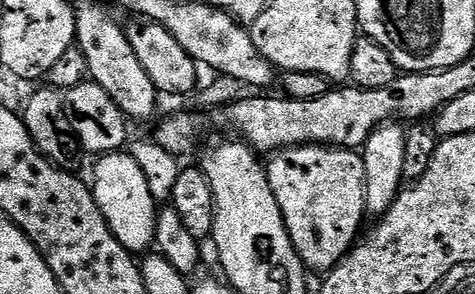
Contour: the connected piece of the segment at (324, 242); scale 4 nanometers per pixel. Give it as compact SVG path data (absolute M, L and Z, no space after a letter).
M305 144L299 148L282 148L279 152L271 153L270 159L267 161L266 171L268 181L270 182L270 190L274 190L274 198L278 202L278 210L282 210L282 218L286 222L286 230L292 239L292 245L296 248L296 253L300 256L300 261L304 263L305 269L312 268L319 274L327 274L330 269L339 262L345 254L355 245L358 237L361 235L362 227L360 223L366 220L364 211L364 157L359 151L350 148L330 148L318 144Z

